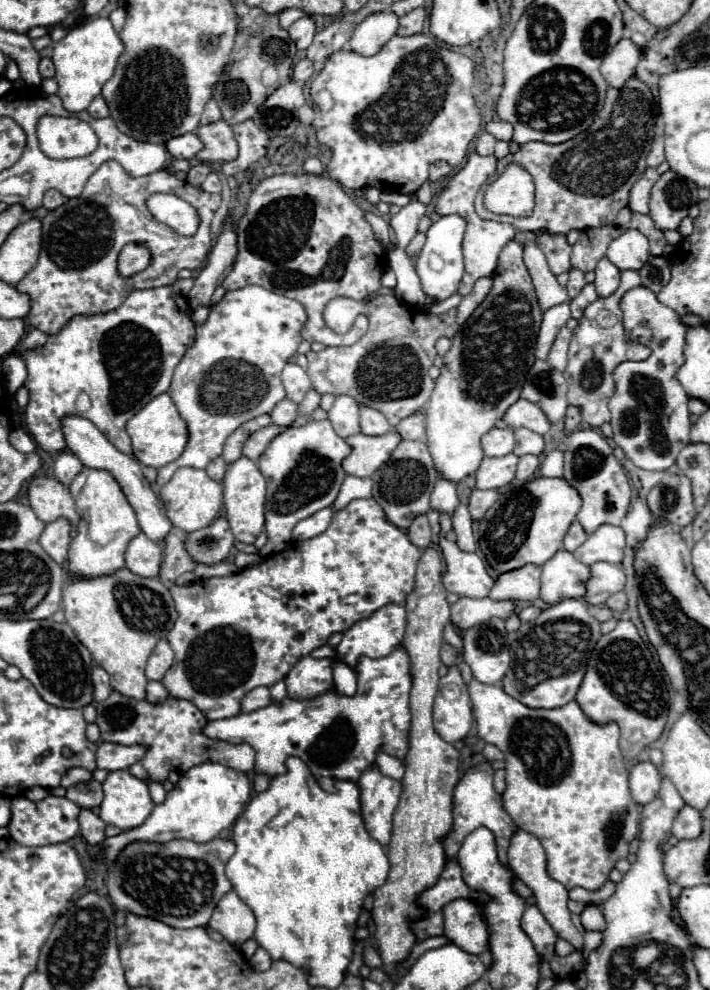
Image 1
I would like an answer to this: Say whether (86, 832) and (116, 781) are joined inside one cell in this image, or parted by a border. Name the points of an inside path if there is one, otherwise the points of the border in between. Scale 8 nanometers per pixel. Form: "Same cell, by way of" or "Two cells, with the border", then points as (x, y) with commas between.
Two cells, with the border (99, 815), (99, 818), (102, 818), (103, 822), (105, 822), (105, 824), (108, 825)

